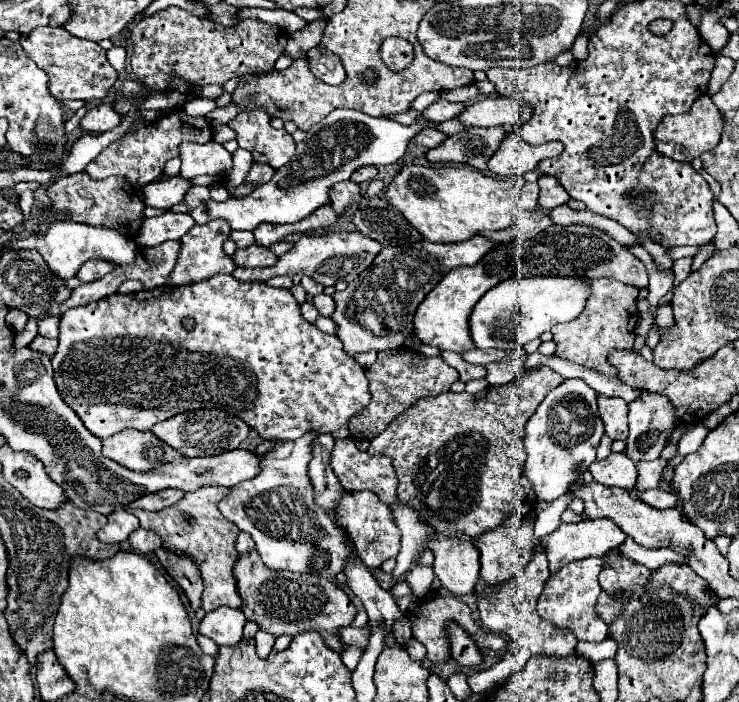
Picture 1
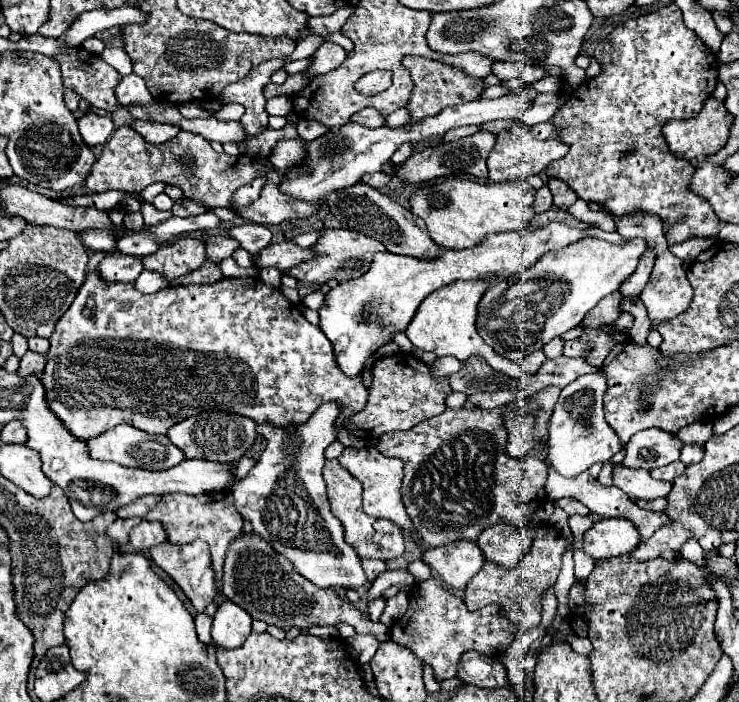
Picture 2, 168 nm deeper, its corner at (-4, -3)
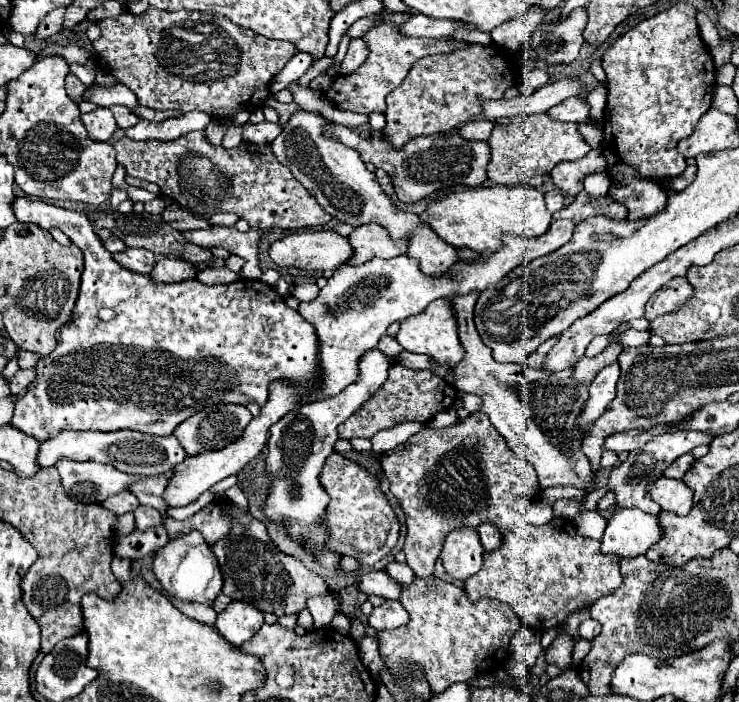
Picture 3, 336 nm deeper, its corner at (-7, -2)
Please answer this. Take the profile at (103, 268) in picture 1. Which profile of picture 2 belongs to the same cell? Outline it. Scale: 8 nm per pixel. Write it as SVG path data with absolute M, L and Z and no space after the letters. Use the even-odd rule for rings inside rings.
M123 253L105 255L97 267L99 275L107 283L133 283L143 271L139 257L129 257Z

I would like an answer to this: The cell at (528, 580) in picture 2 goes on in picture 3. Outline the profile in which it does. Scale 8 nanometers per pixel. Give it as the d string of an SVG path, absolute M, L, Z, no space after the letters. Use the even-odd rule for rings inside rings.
M472 414L466 420L458 420L456 424L440 430L422 428L404 444L382 454L380 462L386 478L390 480L390 492L398 498L400 508L406 514L406 540L402 552L406 554L406 562L416 578L432 576L448 530L454 530L456 526L478 526L480 522L492 522L502 532L503 543L500 548L484 553L481 570L464 581L464 591L470 600L500 600L512 606L520 620L524 620L532 630L544 632L544 628L548 630L562 626L570 614L620 586L618 558L612 554L602 554L600 540L580 536L572 522L570 528L566 522L550 522L544 526L524 522L518 510L518 500L528 498L532 488L538 486L534 466L526 464L508 448L504 438L488 422L486 414Z

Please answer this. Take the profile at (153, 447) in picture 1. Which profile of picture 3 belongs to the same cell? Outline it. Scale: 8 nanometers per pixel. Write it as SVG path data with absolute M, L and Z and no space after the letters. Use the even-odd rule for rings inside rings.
M64 430L54 438L48 438L40 442L36 464L40 468L50 468L58 460L68 458L76 462L98 462L98 464L112 464L116 470L122 470L126 474L136 476L154 476L154 474L166 474L176 464L180 464L186 458L184 448L174 436L160 438L160 436L148 436L134 430L118 430L118 432L76 432L76 430Z

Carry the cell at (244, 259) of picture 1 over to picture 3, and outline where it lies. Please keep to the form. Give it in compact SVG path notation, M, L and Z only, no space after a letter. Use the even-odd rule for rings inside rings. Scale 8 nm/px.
M304 230L290 234L282 240L272 242L268 250L270 258L276 262L276 266L294 266L304 270L336 270L336 266L344 264L352 256L352 246L348 242L348 236L340 236L334 230Z

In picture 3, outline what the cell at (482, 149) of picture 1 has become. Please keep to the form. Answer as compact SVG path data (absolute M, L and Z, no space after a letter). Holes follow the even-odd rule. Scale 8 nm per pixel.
M332 124L332 134L340 138L346 146L360 152L364 162L372 162L374 166L388 172L394 184L394 192L400 202L418 202L422 198L428 198L430 194L450 188L450 186L482 186L486 178L486 166L490 162L490 150L486 142L474 142L464 140L460 134L440 134L440 136L420 136L412 138L402 148L396 148L384 138L384 136L370 136L362 138L354 130Z

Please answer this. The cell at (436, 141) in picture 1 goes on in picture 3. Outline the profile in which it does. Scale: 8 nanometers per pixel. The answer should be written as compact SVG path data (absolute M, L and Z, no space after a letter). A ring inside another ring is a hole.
M482 118L472 120L460 128L460 136L466 140L488 140L490 132L492 132L492 122Z

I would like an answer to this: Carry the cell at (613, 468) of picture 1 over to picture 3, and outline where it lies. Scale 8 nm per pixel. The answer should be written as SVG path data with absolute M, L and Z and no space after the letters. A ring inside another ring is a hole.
M662 476L660 482L652 484L652 500L666 512L686 516L692 508L692 490L682 480L672 480Z

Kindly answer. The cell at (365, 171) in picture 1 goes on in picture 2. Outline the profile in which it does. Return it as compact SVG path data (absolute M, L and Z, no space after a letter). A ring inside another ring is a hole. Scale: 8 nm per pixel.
M383 171L381 173L369 173L369 175L363 175L361 181L375 187L375 189L379 189L379 187L385 187L389 183L389 175L385 175Z

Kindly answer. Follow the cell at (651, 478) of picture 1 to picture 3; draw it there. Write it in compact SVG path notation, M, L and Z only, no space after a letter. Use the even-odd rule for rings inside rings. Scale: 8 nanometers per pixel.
M684 454L676 462L672 462L672 466L668 466L664 470L664 476L668 476L668 478L682 478L692 464L694 464L694 456L692 454Z

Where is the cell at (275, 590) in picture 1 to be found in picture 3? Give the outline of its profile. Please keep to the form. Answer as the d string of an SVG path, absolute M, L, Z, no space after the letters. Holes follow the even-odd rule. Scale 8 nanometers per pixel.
M228 502L224 510L228 510L228 516L232 516L232 528L224 542L212 544L212 552L216 554L224 576L222 592L226 596L230 596L232 600L252 602L262 612L274 612L276 616L284 616L304 610L306 600L312 594L328 592L324 580L316 572L310 572L300 560L286 556L276 546L272 546L264 522L256 520L232 502Z

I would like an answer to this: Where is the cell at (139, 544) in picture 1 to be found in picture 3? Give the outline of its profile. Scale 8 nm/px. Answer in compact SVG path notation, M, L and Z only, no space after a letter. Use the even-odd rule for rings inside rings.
M138 506L134 510L136 516L136 528L138 530L148 530L152 526L158 526L162 522L162 516L158 510L154 510L152 506Z

